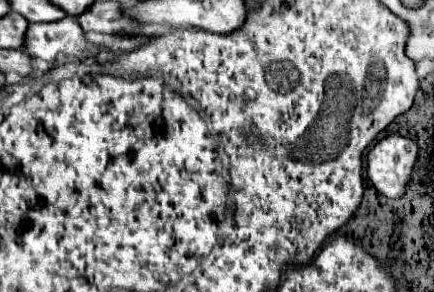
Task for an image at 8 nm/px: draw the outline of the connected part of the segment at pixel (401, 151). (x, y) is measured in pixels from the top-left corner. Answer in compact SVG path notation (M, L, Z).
M388 135L368 153L368 177L378 193L400 199L418 165L418 145L402 135Z

